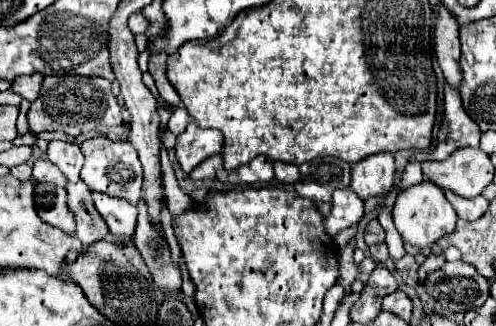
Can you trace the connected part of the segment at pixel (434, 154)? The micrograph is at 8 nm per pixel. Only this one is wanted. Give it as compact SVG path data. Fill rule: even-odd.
M446 84L444 92L444 120L438 130L438 146L422 154L422 160L446 160L452 152L478 146L480 144L480 128L478 124L464 112L458 90Z

